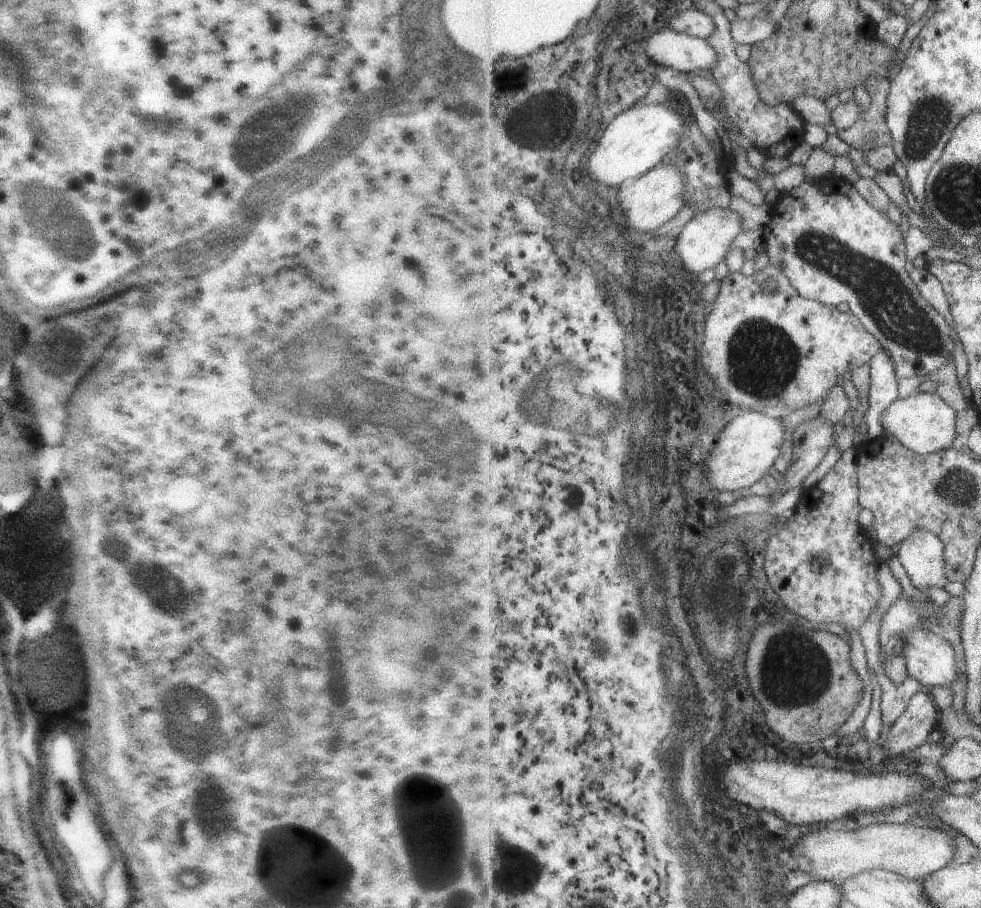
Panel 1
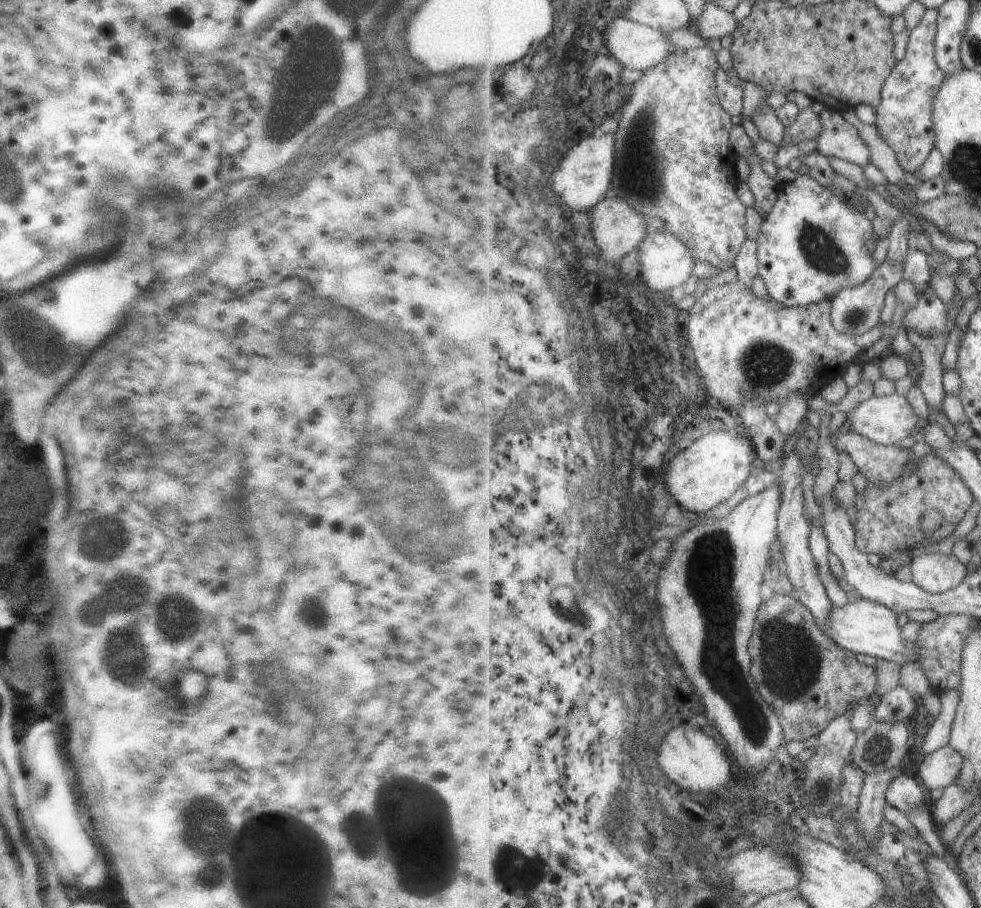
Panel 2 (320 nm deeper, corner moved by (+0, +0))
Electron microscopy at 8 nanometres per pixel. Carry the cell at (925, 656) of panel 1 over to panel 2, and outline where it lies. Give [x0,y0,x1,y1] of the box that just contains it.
[822,598,920,666]

